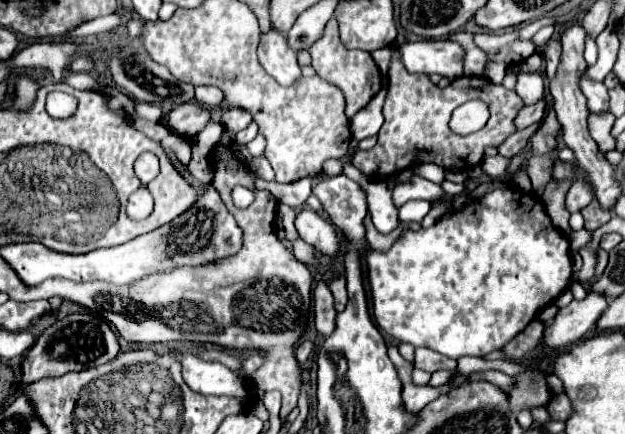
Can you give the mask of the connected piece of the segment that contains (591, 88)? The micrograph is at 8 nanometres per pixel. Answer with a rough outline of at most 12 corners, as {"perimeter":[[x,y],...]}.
{"perimeter":[[579,79],[587,97],[587,109],[601,113],[609,109],[609,95],[603,83]]}

